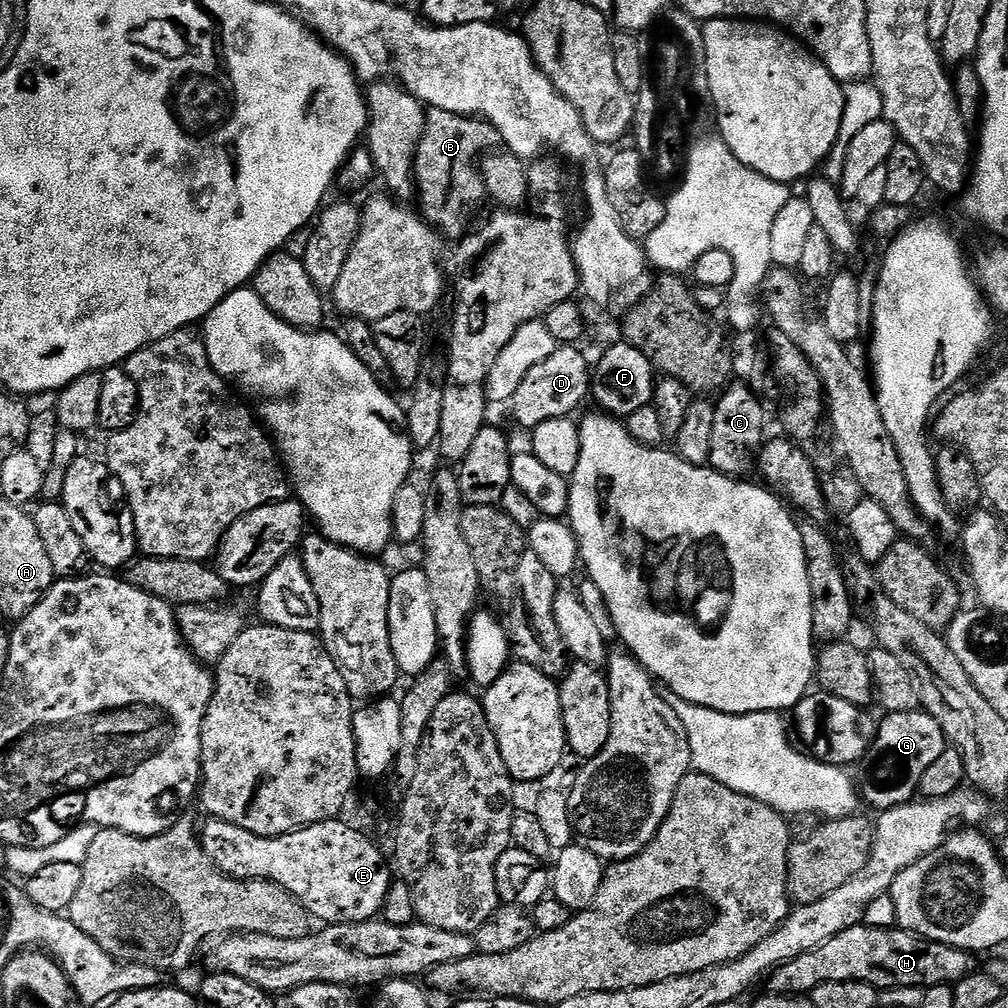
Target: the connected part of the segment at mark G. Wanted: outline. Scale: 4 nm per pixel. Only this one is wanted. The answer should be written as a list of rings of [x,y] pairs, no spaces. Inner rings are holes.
[[[889,712],[879,721],[876,736],[862,759],[864,773],[858,776],[858,792],[875,810],[897,808],[917,799],[922,774],[944,752],[946,741],[942,726],[929,712]]]

